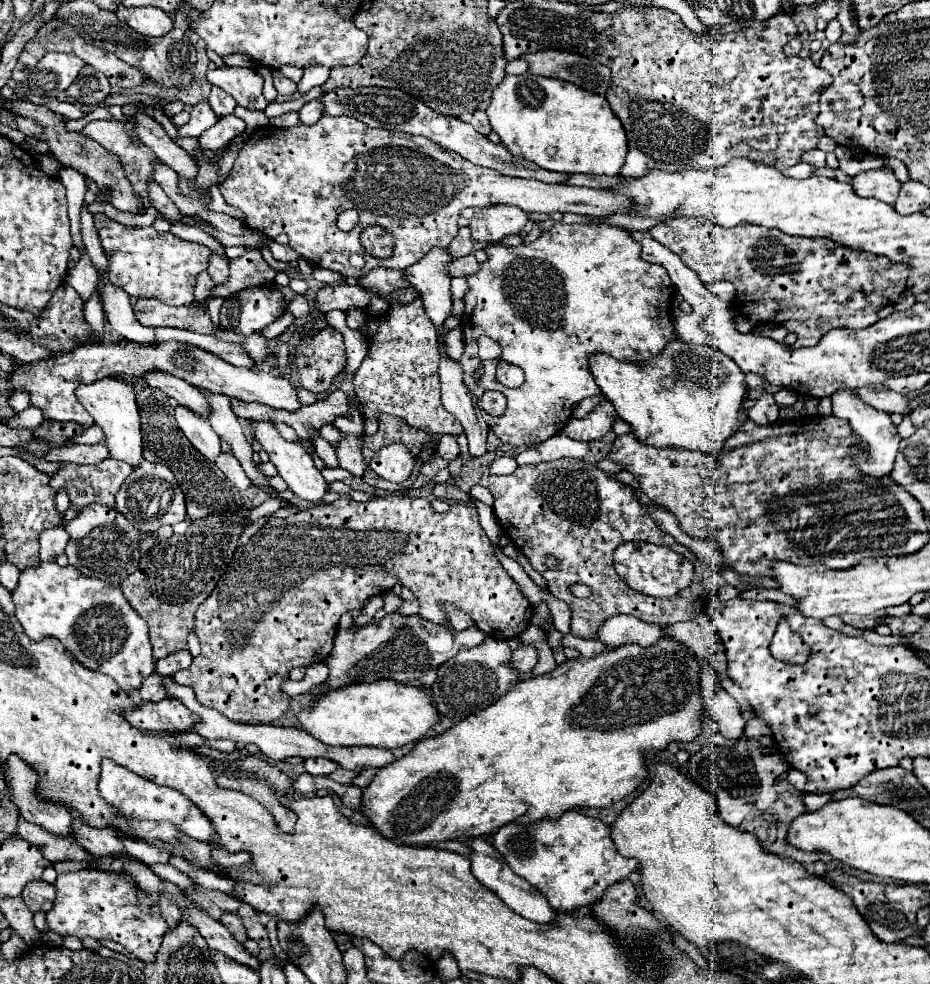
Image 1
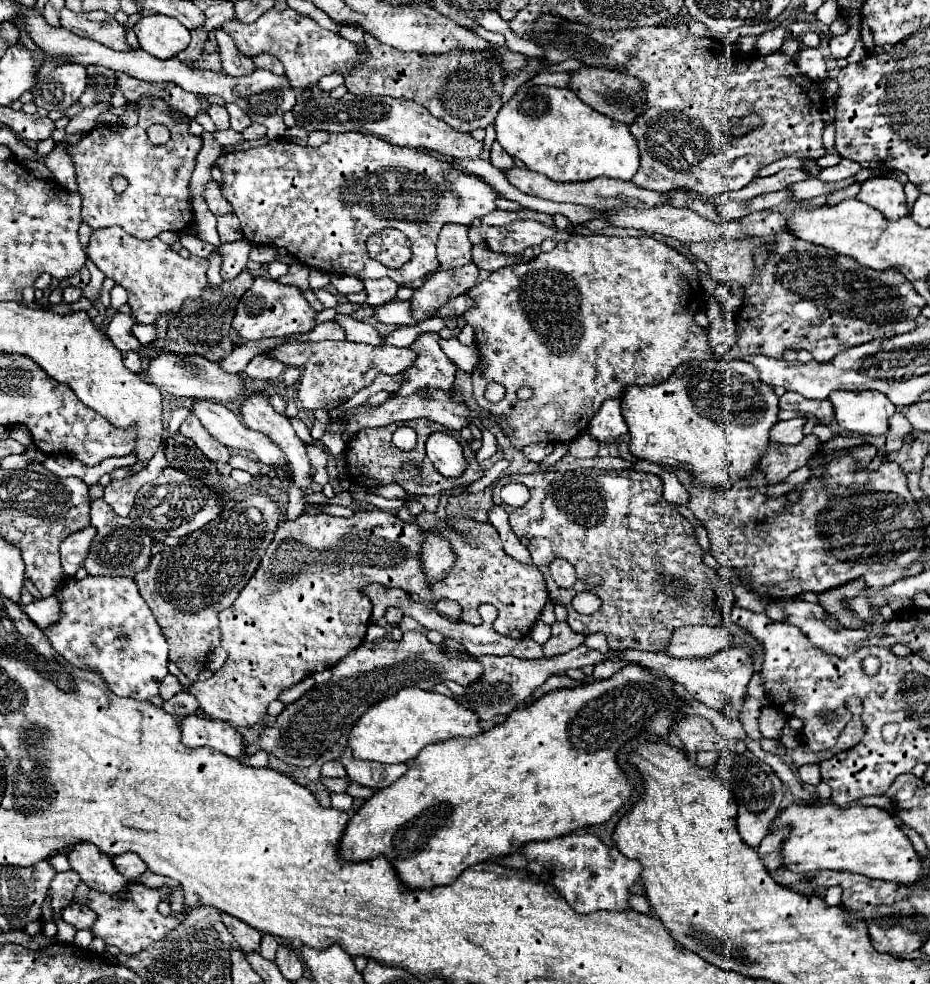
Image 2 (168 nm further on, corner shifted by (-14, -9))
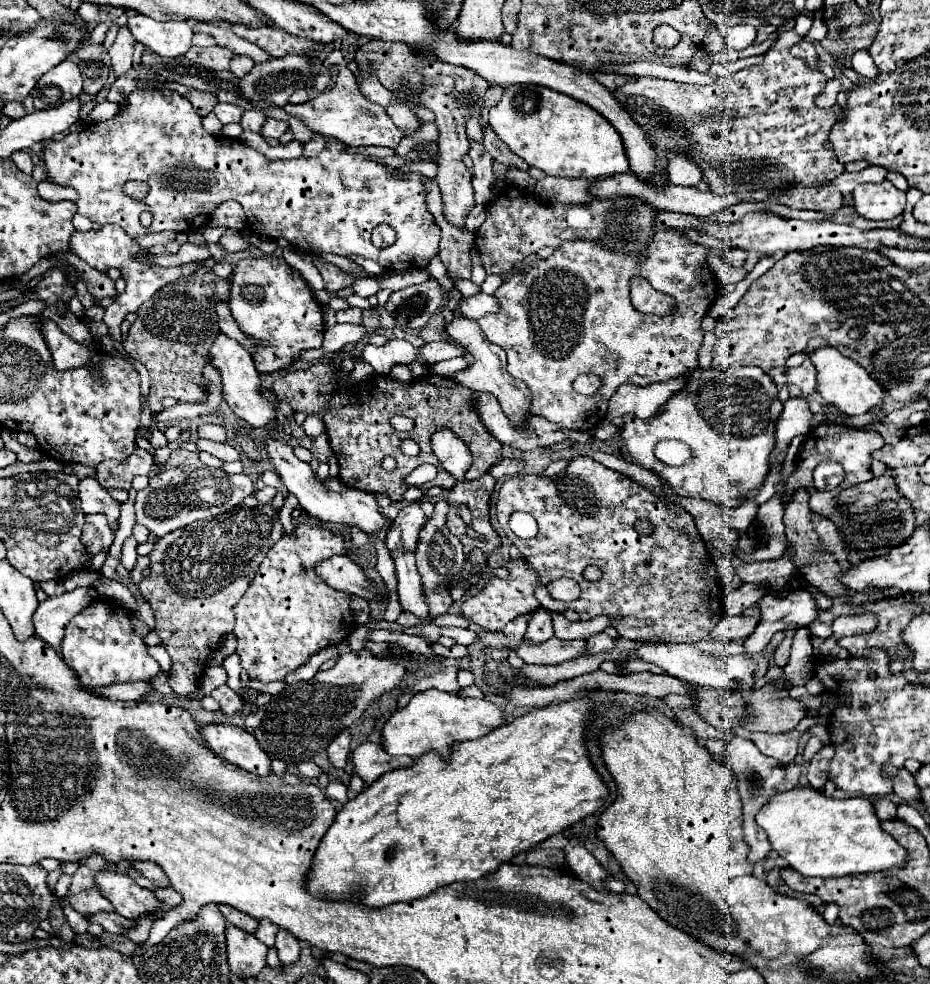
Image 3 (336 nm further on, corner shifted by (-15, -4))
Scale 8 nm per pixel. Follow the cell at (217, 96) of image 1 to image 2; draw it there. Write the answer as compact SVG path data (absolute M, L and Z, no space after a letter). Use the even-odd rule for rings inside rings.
M226 103L226 109L228 109L228 113L230 113L230 127L232 127L234 131L242 131L242 129L246 129L246 127L250 125L250 117L248 117L238 105Z

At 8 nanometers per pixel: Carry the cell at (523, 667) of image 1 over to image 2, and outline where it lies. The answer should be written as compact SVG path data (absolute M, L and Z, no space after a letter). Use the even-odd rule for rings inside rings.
M556 621L556 623L552 623L552 637L542 645L544 657L550 659L554 655L566 653L566 651L582 645L582 641L584 641L584 637L578 635L578 633L574 633L566 621L564 623Z

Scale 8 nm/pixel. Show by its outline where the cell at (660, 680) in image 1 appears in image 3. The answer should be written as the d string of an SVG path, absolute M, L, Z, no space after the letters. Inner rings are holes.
M589 700L535 708L483 738L455 744L449 762L429 752L417 758L411 768L383 774L337 812L313 856L307 892L319 900L355 900L369 908L423 898L451 882L475 880L495 872L513 856L593 814L601 808L601 800L609 790L593 770L585 748L585 722L589 716Z

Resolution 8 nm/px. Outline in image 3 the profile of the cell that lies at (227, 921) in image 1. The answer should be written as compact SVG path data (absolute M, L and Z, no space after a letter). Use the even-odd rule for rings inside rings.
M223 906L223 908L219 908L221 910L221 914L227 918L227 922L229 924L233 924L233 926L237 926L237 928L243 928L245 932L255 932L255 928L257 928L257 920L253 920L249 914L245 914L245 912L237 912L235 908L231 908L231 906Z

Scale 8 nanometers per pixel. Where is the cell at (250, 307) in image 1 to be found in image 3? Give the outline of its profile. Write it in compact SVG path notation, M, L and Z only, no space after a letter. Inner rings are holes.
M263 256L239 260L231 274L229 308L239 328L261 346L253 356L261 374L291 366L303 350L319 348L323 342L323 306L317 302L307 282L283 258Z

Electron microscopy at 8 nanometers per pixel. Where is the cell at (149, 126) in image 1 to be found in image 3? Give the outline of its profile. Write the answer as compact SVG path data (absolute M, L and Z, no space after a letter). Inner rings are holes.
M223 202L219 208L209 218L209 226L225 226L233 230L243 230L245 228L245 212L241 204L237 202Z

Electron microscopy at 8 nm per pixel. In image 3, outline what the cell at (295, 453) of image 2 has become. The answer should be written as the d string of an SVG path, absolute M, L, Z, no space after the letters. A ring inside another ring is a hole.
M219 332L217 340L213 342L213 346L209 350L209 356L211 356L209 364L213 368L217 368L219 374L221 374L221 386L223 386L223 392L225 392L223 398L231 406L231 410L253 428L263 428L265 424L275 422L277 410L267 398L263 398L259 394L261 378L259 378L259 372L255 370L251 354L237 340L231 340L231 338L223 336L223 332Z

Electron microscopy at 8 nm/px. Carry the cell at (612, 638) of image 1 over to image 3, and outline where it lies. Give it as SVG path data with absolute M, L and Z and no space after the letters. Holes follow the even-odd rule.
M725 616L711 632L713 638L723 638L723 640L737 640L741 642L745 636L749 636L759 620L747 618L747 616Z

